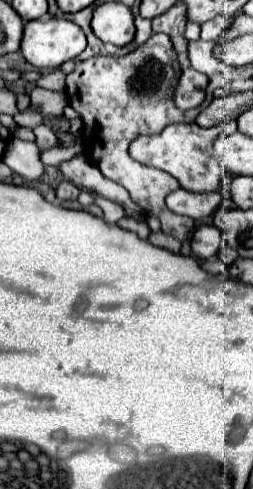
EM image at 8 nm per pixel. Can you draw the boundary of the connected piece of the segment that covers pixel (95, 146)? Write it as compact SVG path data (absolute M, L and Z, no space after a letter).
M152 34L148 42L126 56L92 56L90 60L78 62L76 70L66 76L66 94L70 106L80 114L84 122L84 154L96 162L106 178L122 184L142 210L156 214L162 222L164 234L184 242L194 232L194 220L170 212L164 204L164 198L180 188L178 180L162 170L132 162L132 158L128 156L128 146L138 134L158 134L168 124L194 122L198 112L206 108L214 98L214 94L208 94L202 106L194 110L178 110L174 102L174 88L180 78L180 64L176 72L174 62L178 62L178 54L170 42L170 36Z

